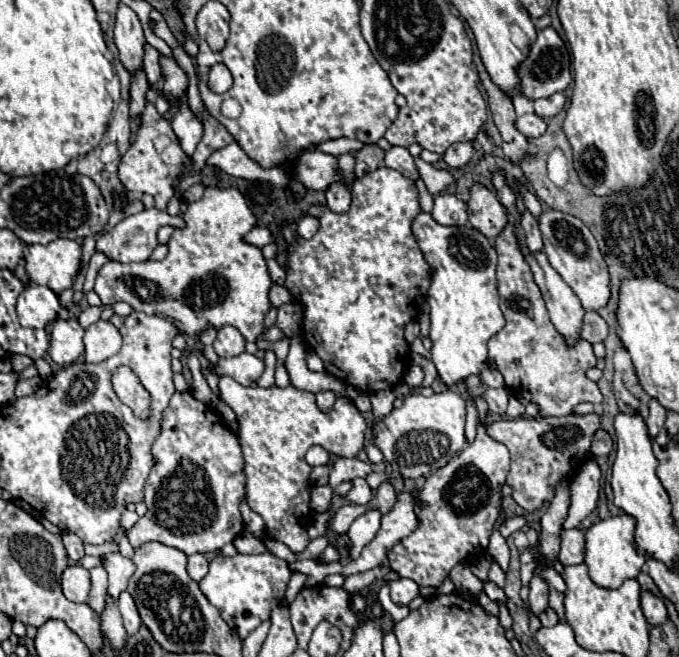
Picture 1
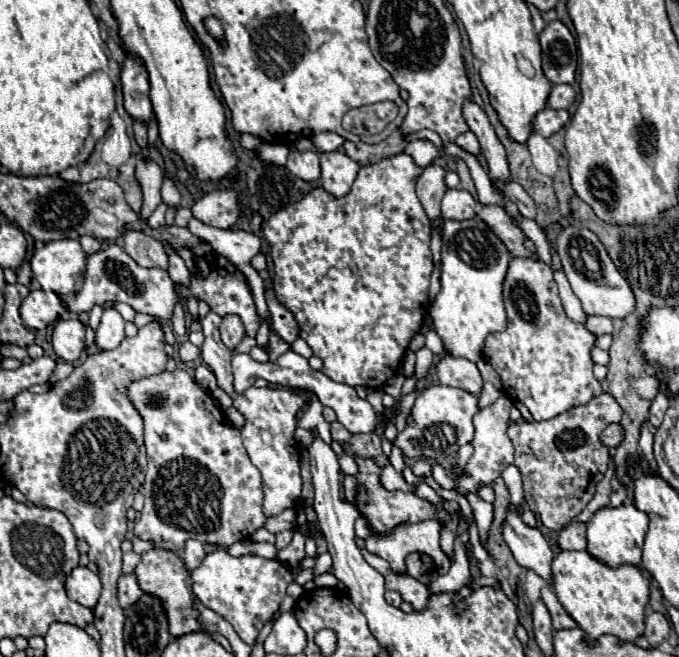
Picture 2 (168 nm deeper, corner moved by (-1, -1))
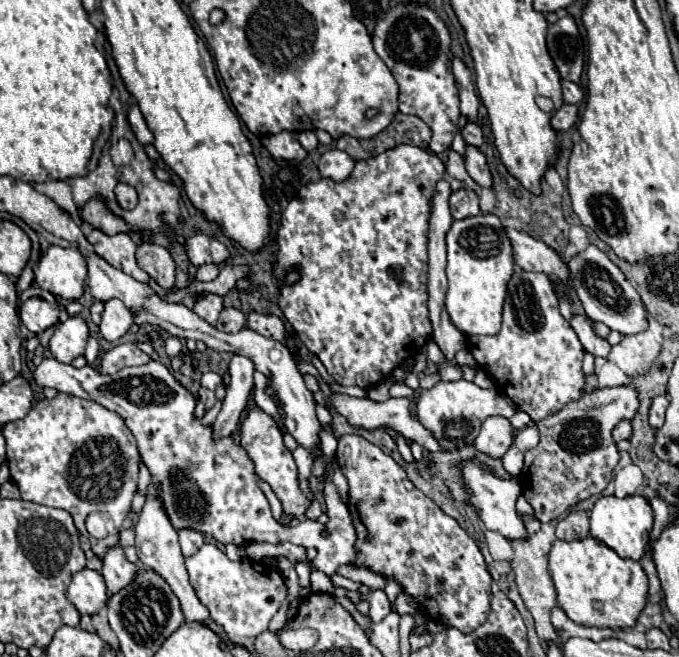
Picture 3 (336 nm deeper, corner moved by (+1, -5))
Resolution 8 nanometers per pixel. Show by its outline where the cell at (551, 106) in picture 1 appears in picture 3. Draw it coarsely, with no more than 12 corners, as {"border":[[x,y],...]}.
{"border":[[562,80],[566,104],[580,104],[584,92],[578,84]]}

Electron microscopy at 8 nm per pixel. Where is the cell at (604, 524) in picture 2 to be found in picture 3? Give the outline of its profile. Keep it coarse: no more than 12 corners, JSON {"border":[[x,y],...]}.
{"border":[[602,496],[590,534],[620,558],[644,556],[652,508],[644,496]]}

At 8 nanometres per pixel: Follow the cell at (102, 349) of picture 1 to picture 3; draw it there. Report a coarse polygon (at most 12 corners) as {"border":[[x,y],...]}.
{"border":[[122,300],[104,302],[100,332],[120,340],[134,324]]}

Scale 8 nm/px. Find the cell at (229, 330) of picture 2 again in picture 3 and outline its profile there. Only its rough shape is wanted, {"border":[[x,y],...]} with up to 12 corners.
{"border":[[224,308],[216,328],[240,332],[246,324],[244,312]]}

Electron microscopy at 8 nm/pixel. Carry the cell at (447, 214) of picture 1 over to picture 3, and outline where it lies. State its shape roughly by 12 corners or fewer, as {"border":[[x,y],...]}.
{"border":[[468,188],[450,194],[454,220],[476,216],[478,196]]}

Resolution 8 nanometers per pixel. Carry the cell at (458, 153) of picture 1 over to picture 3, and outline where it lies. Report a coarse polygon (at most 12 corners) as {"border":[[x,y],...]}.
{"border":[[468,122],[462,130],[466,144],[480,146],[484,142],[482,128]]}

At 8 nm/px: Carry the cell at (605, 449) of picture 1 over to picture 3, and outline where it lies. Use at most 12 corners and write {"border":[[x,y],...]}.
{"border":[[622,420],[614,428],[616,442],[628,440],[632,434],[632,420]]}

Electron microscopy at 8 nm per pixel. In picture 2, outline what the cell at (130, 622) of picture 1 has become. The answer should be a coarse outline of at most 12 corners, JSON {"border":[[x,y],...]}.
{"border":[[134,574],[118,578],[118,600],[124,610],[142,596]]}

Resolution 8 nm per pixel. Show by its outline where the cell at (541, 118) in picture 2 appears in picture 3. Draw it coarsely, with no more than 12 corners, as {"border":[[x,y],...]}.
{"border":[[564,104],[552,116],[554,130],[568,130],[578,120],[578,106]]}

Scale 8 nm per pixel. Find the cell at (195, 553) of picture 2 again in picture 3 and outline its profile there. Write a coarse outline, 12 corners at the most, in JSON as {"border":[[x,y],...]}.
{"border":[[182,528],[180,546],[184,556],[194,554],[204,544],[198,530]]}

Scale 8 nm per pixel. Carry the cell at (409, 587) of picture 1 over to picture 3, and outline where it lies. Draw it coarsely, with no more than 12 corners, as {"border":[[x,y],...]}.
{"border":[[348,590],[352,602],[366,600],[368,614],[380,622],[390,614],[390,602],[382,590],[368,594]]}

